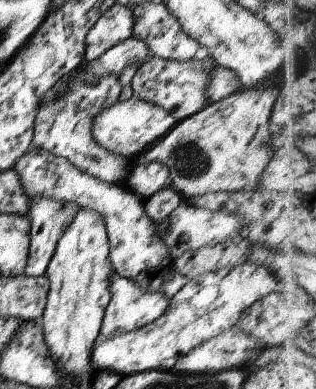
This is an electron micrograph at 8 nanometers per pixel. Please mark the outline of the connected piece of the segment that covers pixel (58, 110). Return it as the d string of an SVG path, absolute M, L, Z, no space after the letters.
M76 70L70 71L62 76L53 86L66 88L66 95L59 100L41 103L37 108L33 126L31 147L40 147L47 152L53 153L56 157L63 157L72 165L90 174L94 179L107 184L119 184L125 186L132 162L121 155L113 155L101 148L93 139L91 127L93 117L108 109L119 96L120 85L117 77L103 75L94 83L87 83L85 80L76 82Z

